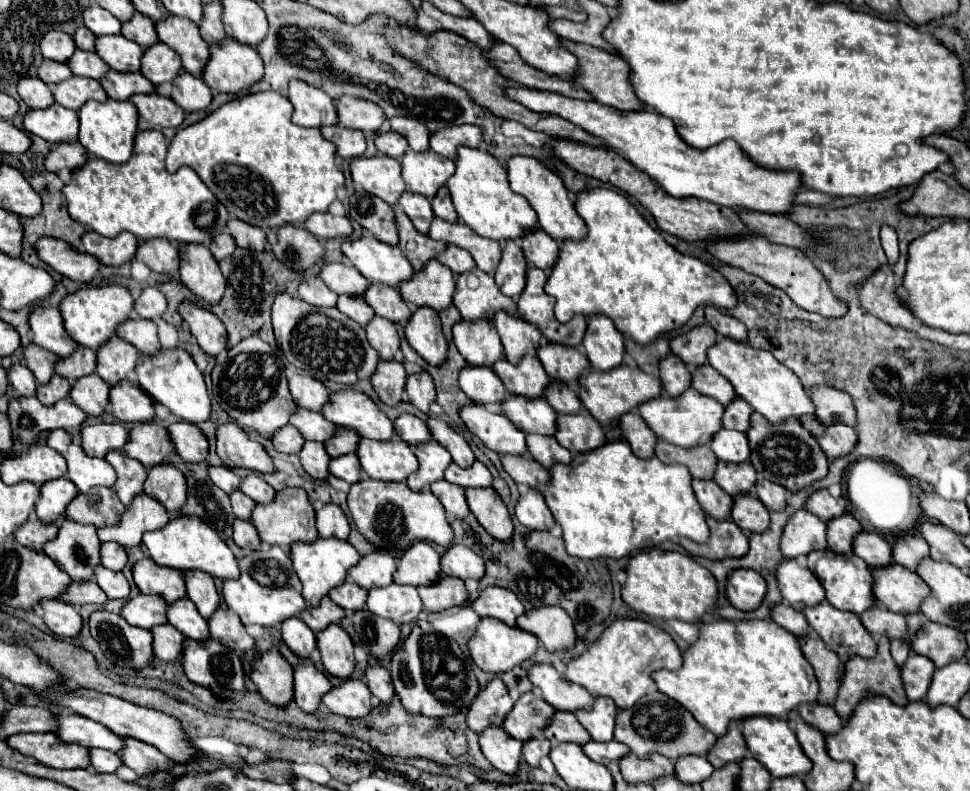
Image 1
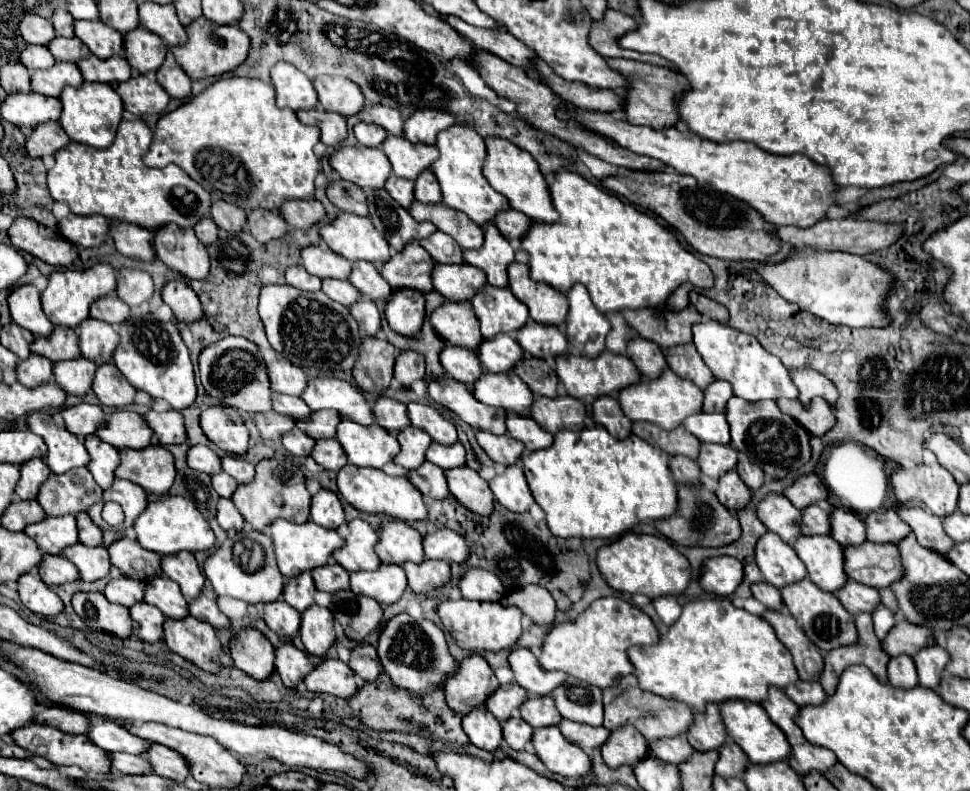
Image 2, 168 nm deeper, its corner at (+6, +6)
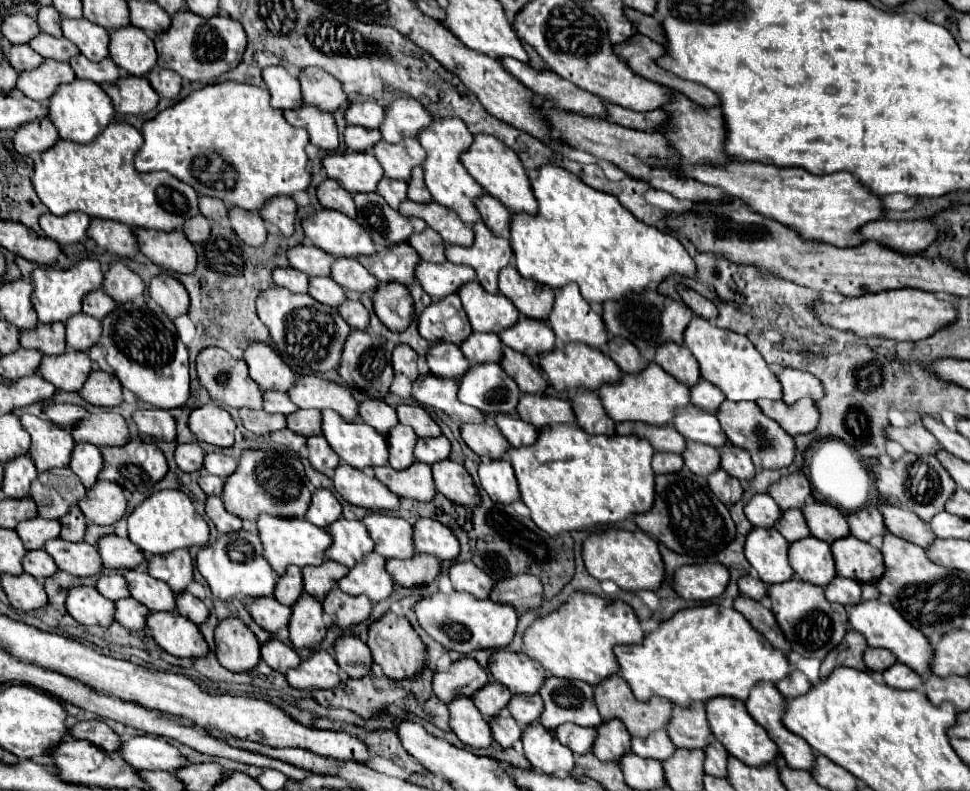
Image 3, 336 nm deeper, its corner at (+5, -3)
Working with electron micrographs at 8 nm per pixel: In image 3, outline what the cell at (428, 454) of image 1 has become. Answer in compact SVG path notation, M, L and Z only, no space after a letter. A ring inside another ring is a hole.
M396 425L388 433L388 443L390 443L390 465L394 469L406 469L410 463L414 463L414 443L418 441L418 435L414 433L412 427L406 425Z

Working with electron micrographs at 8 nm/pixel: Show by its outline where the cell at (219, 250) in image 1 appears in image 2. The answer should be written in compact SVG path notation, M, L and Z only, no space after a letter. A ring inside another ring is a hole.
M203 218L201 222L197 222L193 226L197 238L203 242L203 244L209 244L209 242L215 242L217 240L217 224L211 220L211 218Z

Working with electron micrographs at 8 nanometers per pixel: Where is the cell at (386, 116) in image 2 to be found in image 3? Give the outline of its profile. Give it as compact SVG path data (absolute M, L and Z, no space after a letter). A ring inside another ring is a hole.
M352 101L344 113L350 125L360 125L366 129L378 129L382 123L382 115L384 107L376 101Z

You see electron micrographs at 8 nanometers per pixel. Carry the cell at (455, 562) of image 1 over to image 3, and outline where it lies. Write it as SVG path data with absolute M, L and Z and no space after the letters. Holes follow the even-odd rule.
M420 519L414 525L414 547L416 553L434 555L440 561L454 561L460 551L454 533L436 519Z

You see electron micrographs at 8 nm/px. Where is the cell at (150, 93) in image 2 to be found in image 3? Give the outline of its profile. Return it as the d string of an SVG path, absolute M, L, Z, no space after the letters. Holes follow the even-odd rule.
M122 77L116 83L104 83L102 89L114 101L116 113L122 115L144 115L156 109L160 101L146 77Z

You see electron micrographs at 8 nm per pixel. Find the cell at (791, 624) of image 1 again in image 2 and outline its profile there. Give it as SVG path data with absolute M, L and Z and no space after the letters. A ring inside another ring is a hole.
M755 582L755 584L751 586L751 592L753 592L753 596L755 596L759 602L765 604L765 608L777 610L777 608L783 606L779 590L777 590L775 586L771 586L769 582Z

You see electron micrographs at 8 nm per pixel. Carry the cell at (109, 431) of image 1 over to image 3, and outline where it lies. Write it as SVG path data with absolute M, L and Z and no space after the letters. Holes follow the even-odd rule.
M68 403L44 405L44 417L50 419L52 423L56 423L62 429L76 427L76 423L82 421L86 415L88 415L88 411L84 407L78 407L78 405L68 405Z

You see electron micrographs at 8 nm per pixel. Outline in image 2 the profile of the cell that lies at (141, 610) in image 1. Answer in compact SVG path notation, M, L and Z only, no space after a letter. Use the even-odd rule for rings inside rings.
M129 576L113 578L105 584L103 594L107 596L109 602L123 604L129 608L137 602L143 602L143 582L137 578L129 578Z

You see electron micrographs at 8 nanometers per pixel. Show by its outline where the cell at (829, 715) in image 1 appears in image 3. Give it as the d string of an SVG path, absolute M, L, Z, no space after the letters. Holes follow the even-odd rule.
M792 671L786 679L778 681L776 687L786 699L794 699L794 697L806 695L806 691L812 689L812 683L808 681L808 677L802 671Z

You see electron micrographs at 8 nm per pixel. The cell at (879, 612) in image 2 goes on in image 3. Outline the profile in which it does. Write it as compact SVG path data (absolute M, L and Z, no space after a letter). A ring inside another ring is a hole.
M862 601L858 603L858 607L850 609L850 625L852 629L860 631L870 647L884 647L890 649L900 663L908 665L912 671L916 671L918 675L930 675L930 663L934 657L934 649L928 643L928 639L914 629L910 623L906 623L906 619L902 619L902 615L898 615L898 611L894 607L890 607L890 603L886 601Z

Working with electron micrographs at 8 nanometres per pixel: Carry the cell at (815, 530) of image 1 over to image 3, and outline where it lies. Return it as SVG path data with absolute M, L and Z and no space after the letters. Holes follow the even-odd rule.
M762 493L756 495L746 507L744 513L748 517L748 521L754 527L764 527L764 529L772 529L774 523L778 523L778 515L782 515L782 509L774 503L774 499L770 499L770 495Z

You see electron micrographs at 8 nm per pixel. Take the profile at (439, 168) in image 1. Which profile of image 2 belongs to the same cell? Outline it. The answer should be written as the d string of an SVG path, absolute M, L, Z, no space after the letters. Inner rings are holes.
M387 136L381 144L381 150L389 158L395 176L415 180L421 170L429 168L437 160L437 148L431 144L413 144L401 136Z

